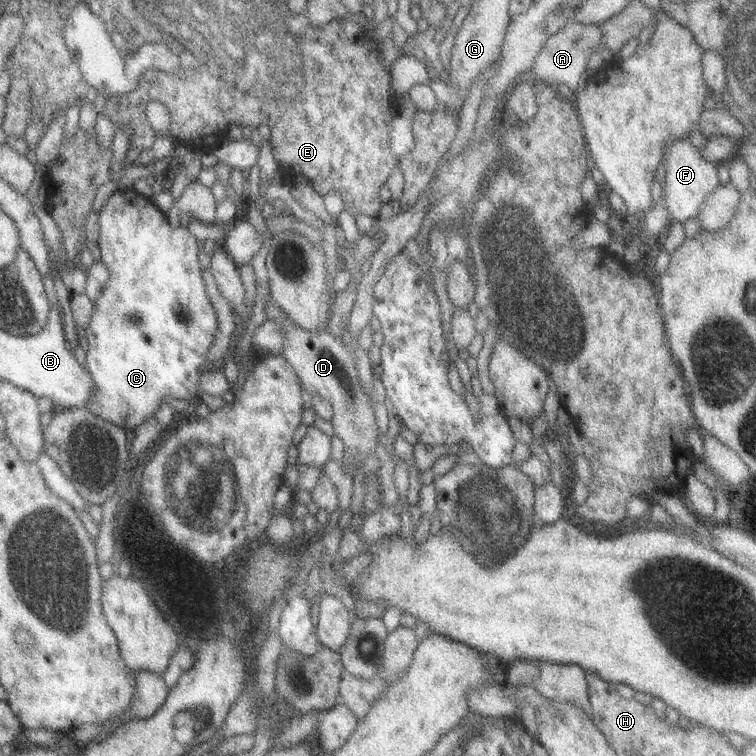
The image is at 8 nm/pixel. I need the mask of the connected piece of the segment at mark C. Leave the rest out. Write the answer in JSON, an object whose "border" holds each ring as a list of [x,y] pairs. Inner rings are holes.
{"border":[[[132,187],[119,188],[109,194],[101,205],[97,222],[98,237],[96,243],[99,249],[99,256],[101,257],[100,263],[105,266],[109,278],[107,284],[103,286],[103,290],[101,294],[99,294],[97,300],[92,302],[92,310],[87,327],[80,332],[85,335],[85,340],[87,340],[87,351],[84,352],[83,367],[84,370],[89,373],[92,380],[91,397],[89,397],[89,401],[85,403],[85,409],[89,414],[106,420],[113,426],[118,426],[131,434],[135,426],[143,424],[143,420],[154,416],[159,406],[164,403],[164,399],[187,399],[193,402],[198,397],[199,375],[201,370],[207,366],[205,354],[207,354],[213,342],[213,337],[217,331],[217,322],[201,278],[197,239],[186,227],[181,227],[179,225],[176,228],[172,228],[169,226],[166,215],[161,211],[158,202],[151,201],[149,198],[136,193]]]}

